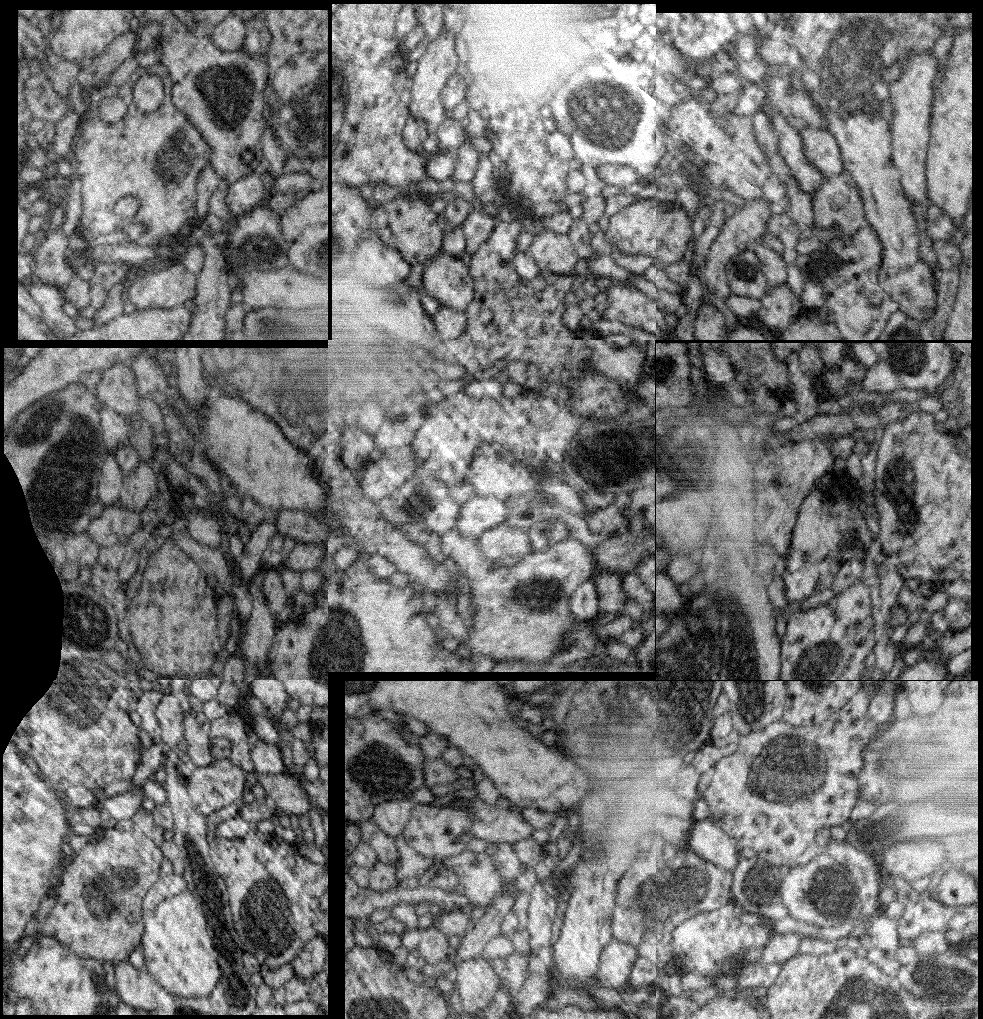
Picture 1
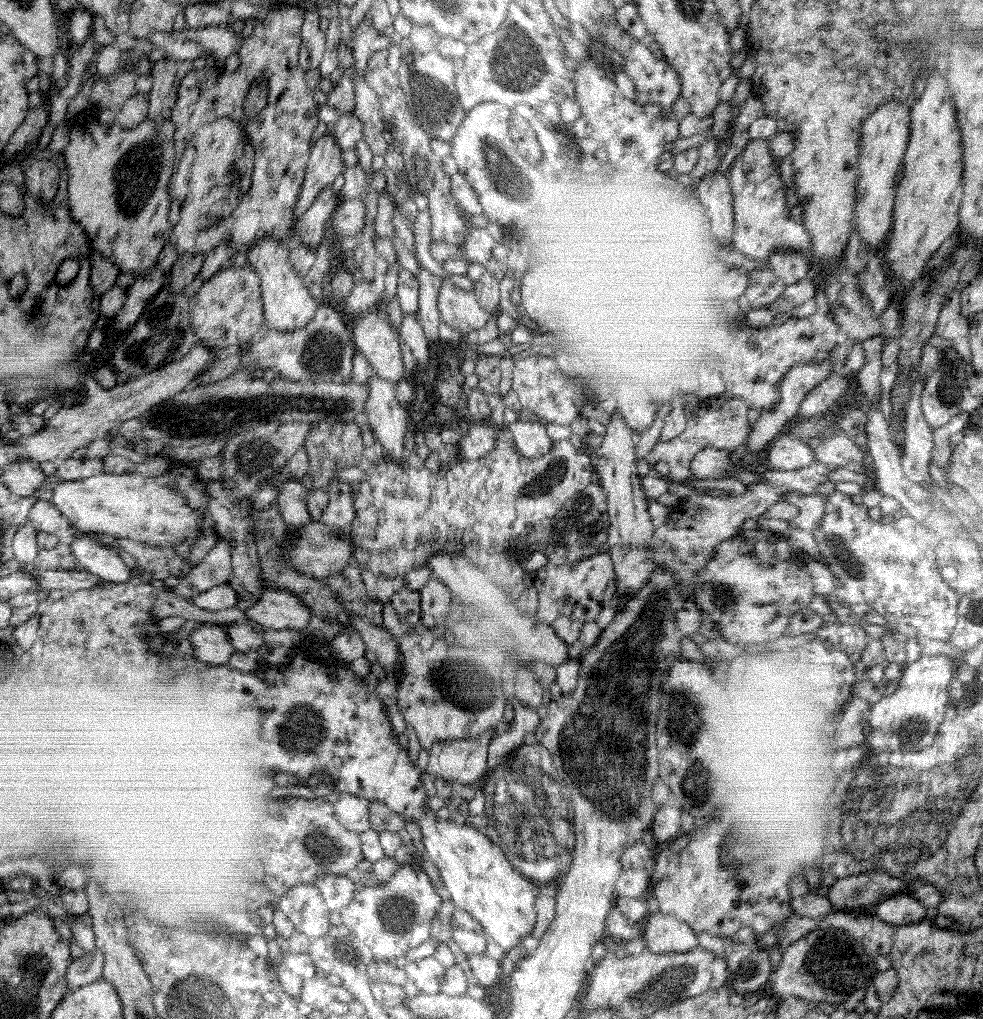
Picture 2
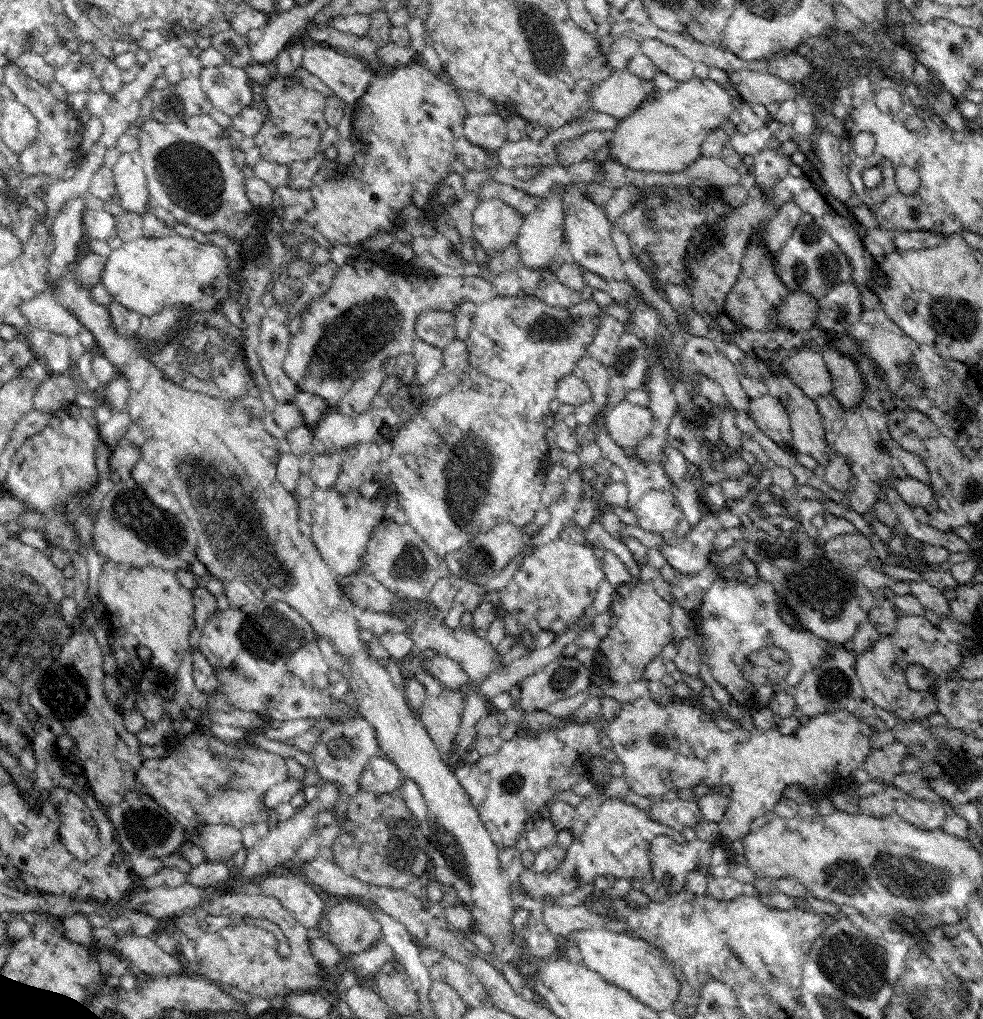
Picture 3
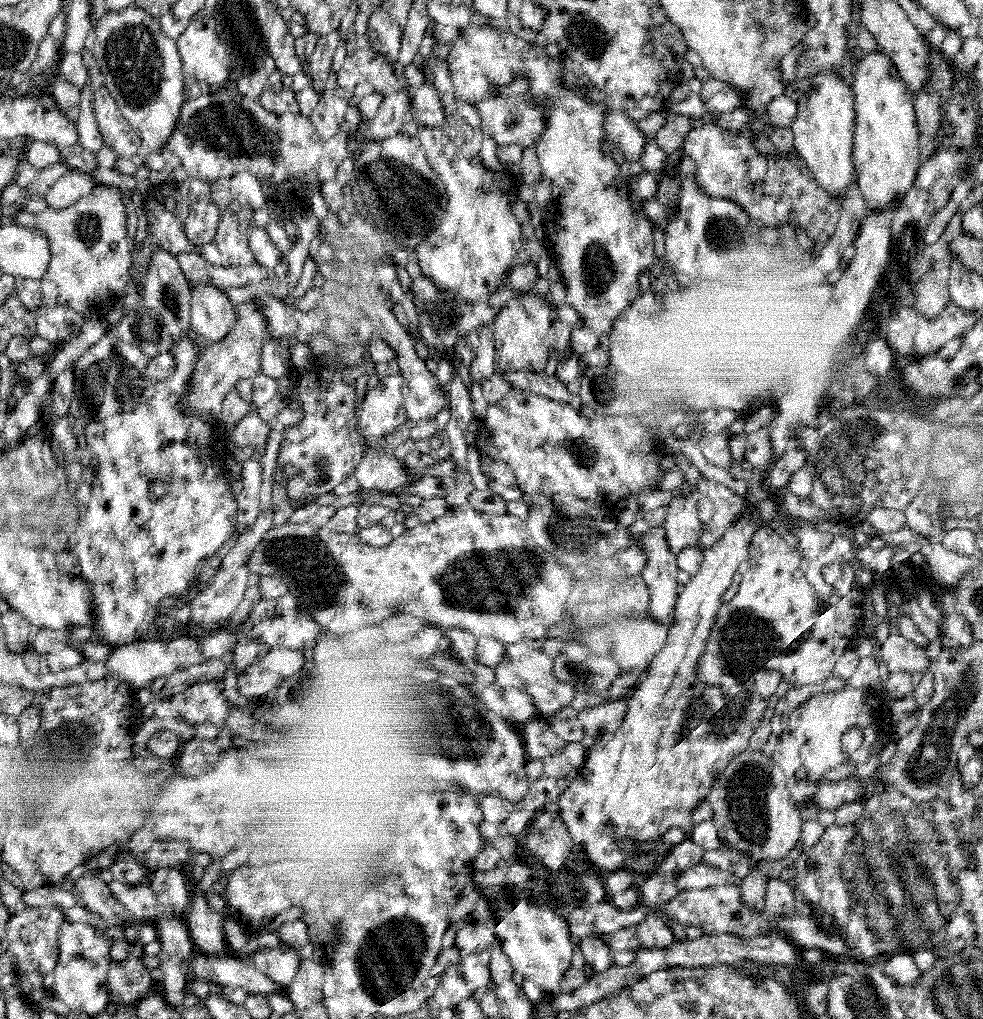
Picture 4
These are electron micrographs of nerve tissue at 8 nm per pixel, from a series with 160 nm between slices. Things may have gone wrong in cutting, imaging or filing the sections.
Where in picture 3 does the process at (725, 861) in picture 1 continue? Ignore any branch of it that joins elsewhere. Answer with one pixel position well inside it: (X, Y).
(59, 390)

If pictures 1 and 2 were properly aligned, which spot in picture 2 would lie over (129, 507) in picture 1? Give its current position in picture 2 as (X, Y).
(40, 569)

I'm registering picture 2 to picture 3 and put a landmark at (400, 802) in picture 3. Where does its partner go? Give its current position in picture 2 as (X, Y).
(810, 425)

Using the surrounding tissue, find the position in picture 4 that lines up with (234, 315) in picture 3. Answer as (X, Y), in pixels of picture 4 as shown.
(482, 854)

